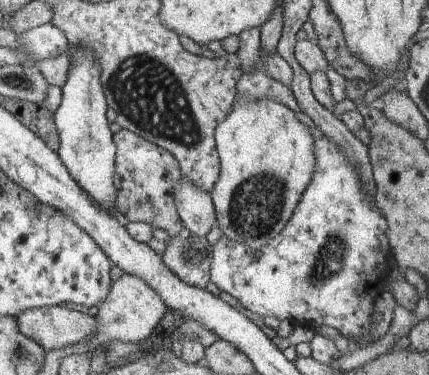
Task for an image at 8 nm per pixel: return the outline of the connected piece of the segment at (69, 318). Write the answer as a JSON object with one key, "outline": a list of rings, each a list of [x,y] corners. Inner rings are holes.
{"outline":[[[60,305],[24,310],[16,317],[16,321],[21,334],[40,344],[47,352],[63,348],[68,348],[70,351],[71,346],[76,342],[95,335],[97,324],[96,317],[69,310]]]}

